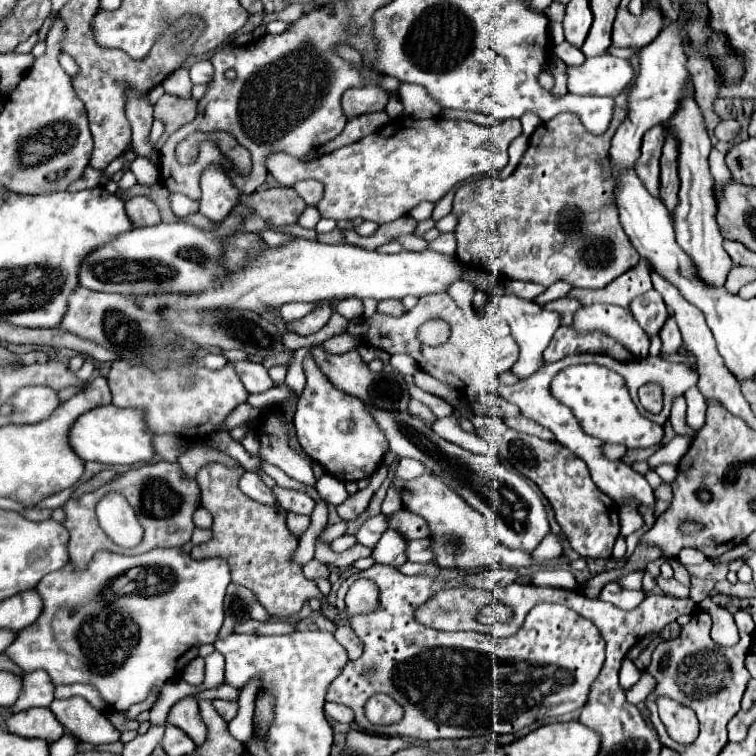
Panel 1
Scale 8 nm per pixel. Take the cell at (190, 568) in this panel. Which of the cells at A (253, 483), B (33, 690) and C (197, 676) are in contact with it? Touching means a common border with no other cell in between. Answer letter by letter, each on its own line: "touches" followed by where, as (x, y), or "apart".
A: apart
B: touches (45, 671)
C: touches (187, 664)

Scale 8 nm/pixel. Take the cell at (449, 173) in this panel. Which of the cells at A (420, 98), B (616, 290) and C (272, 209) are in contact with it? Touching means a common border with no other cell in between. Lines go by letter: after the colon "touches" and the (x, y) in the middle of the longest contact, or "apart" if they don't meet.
A: touches (421, 118)
B: apart
C: touches (284, 185)

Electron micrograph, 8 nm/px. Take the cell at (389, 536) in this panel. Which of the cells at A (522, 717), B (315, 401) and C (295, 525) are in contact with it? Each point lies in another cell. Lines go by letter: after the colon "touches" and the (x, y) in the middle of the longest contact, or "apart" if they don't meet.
A: touches (387, 564)
B: apart
C: apart

